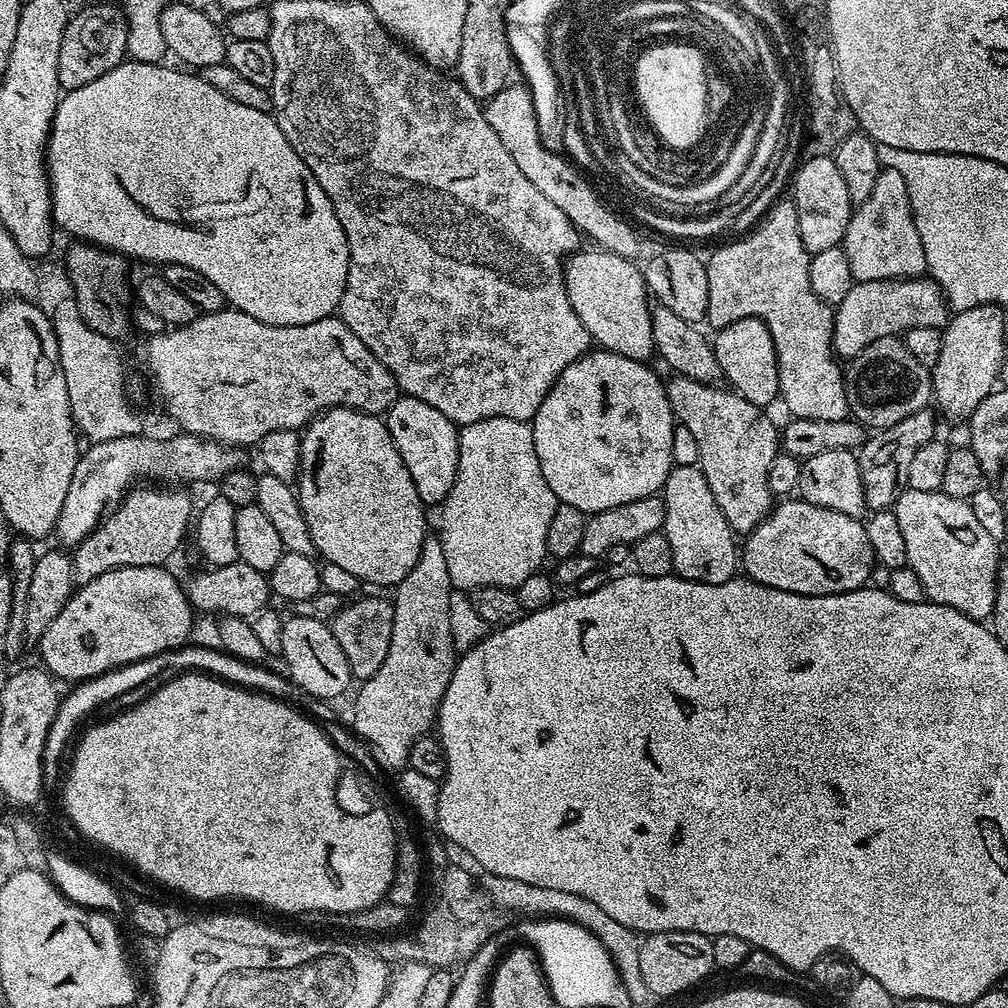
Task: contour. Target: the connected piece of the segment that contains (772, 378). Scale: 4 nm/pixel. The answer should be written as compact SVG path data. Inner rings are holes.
M738 318L738 322L730 322L715 333L712 349L720 367L721 377L731 391L762 409L767 409L768 404L777 403L780 395L778 358L774 350L774 338L770 338L770 330L761 320Z

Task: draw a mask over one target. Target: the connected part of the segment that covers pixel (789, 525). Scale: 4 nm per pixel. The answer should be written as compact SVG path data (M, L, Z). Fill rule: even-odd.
M784 498L756 529L743 537L738 560L743 575L762 586L786 590L790 594L829 596L865 587L872 579L876 555L870 550L870 538L866 538L863 519L838 514L838 510L826 510L799 498Z

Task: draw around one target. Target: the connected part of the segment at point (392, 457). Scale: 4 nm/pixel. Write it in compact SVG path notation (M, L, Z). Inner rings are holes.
M329 408L327 412L317 416L307 428L303 429L300 437L300 471L296 474L294 487L316 552L324 555L323 559L327 563L350 570L350 574L357 576L365 585L389 584L389 586L395 586L402 582L402 578L406 578L406 574L410 574L414 562L418 562L420 551L424 548L426 505L418 498L418 490L414 490L414 478L410 478L410 470L406 470L406 462L402 462L402 454L398 454L398 450L394 446L394 438L390 438L387 423L380 416L371 416L353 408Z

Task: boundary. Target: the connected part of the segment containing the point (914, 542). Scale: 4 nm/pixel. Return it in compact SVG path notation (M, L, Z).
M908 488L895 500L894 511L898 518L898 526L902 529L902 538L906 541L907 567L918 574L918 582L922 582L925 597L933 604L950 606L966 618L987 621L994 610L996 597L996 575L1002 563L1001 545L984 527L978 523L971 503L958 498L950 498L946 493L927 492Z

